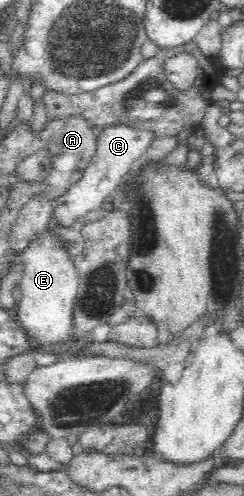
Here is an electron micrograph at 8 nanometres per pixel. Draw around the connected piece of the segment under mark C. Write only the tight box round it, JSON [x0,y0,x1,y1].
[53,123,156,228]

